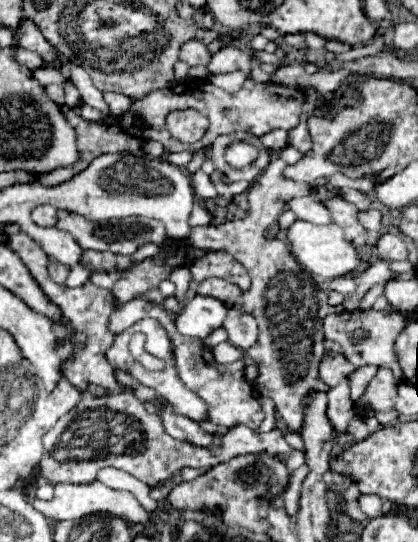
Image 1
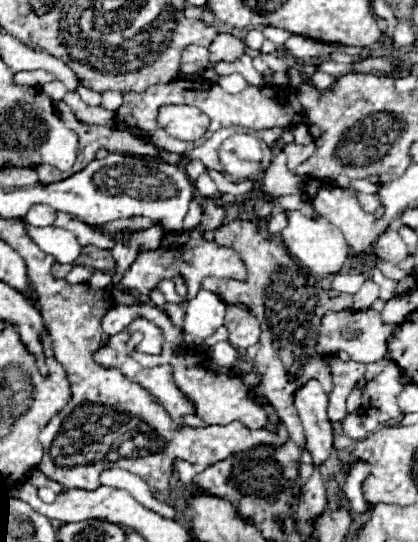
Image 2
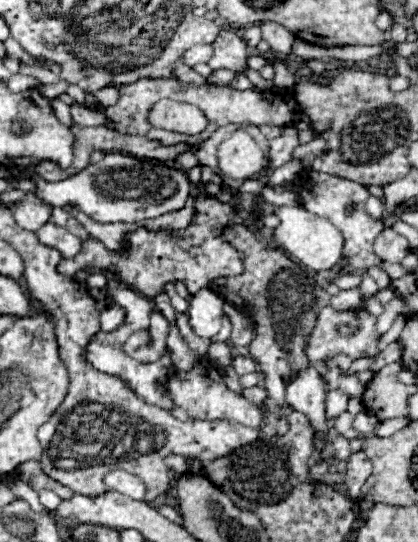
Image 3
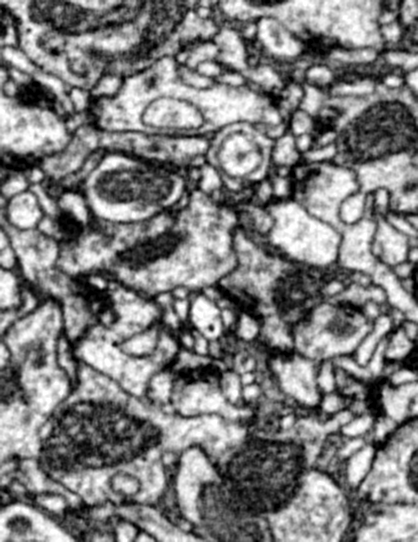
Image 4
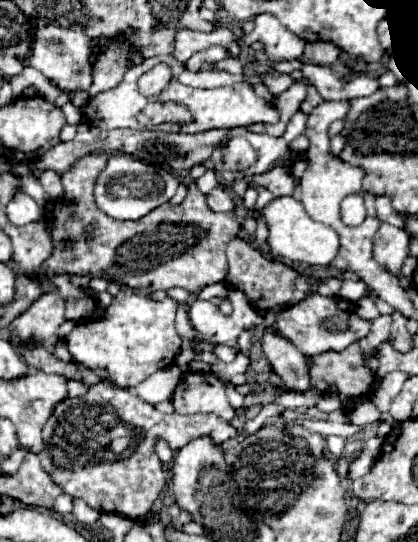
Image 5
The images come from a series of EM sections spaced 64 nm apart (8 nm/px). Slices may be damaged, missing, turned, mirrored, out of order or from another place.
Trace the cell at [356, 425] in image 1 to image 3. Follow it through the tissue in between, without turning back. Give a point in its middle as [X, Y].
[343, 425]

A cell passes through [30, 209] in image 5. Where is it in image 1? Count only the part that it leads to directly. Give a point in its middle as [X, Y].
[41, 216]

